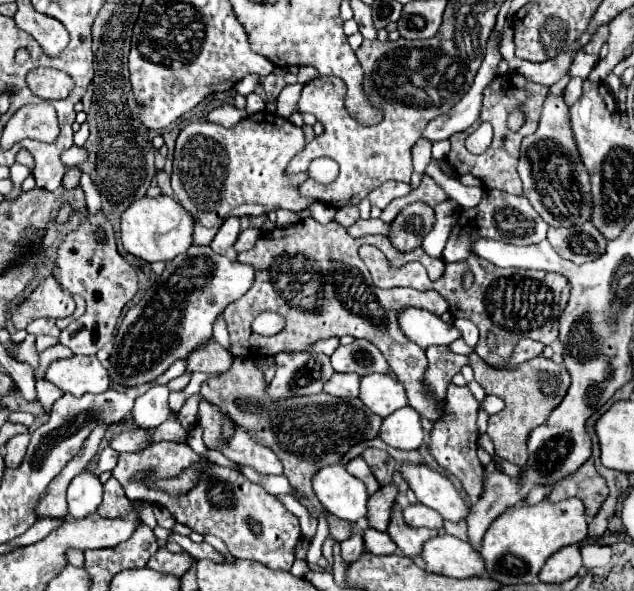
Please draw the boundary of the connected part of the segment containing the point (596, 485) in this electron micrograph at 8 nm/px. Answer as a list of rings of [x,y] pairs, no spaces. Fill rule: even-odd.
[[[588,459],[574,475],[566,477],[560,485],[554,486],[551,494],[548,495],[548,501],[558,503],[572,497],[582,499],[588,519],[596,515],[600,503],[608,497],[606,481],[596,473],[592,459]]]

